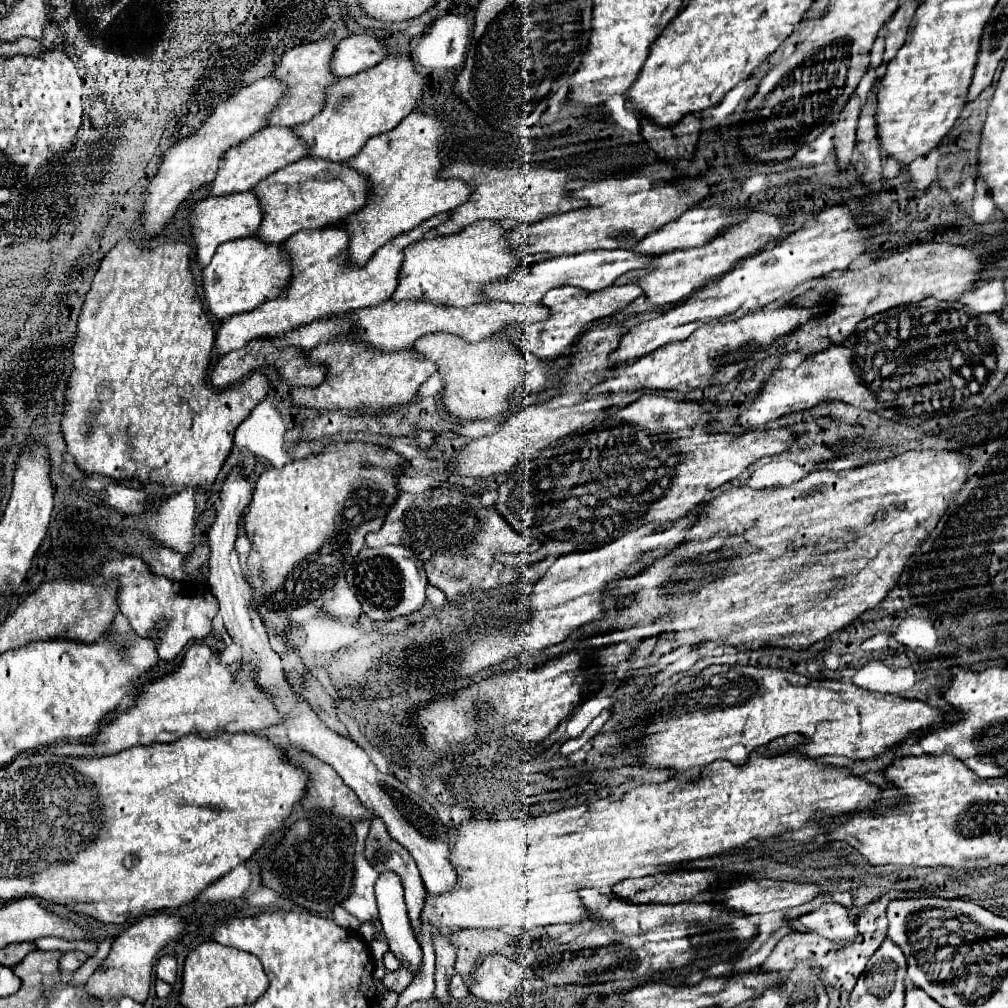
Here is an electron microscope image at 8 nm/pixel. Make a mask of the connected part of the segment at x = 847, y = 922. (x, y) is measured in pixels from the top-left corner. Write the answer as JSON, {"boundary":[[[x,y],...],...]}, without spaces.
{"boundary":[[[825,900],[819,908],[801,914],[793,924],[793,930],[827,930],[829,938],[837,944],[851,942],[857,932],[857,924],[849,918],[849,910]]]}

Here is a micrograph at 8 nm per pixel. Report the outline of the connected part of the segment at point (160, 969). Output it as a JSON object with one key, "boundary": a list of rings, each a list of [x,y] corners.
{"boundary":[[[163,954],[157,962],[157,978],[173,984],[177,978],[177,962],[173,958],[173,954]]]}

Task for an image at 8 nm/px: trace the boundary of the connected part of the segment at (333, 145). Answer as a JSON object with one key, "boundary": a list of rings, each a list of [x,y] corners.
{"boundary":[[[387,56],[377,66],[349,78],[341,78],[327,88],[323,110],[307,124],[297,124],[293,132],[307,144],[309,158],[345,162],[355,156],[371,136],[393,130],[415,106],[425,78],[415,72],[411,58]]]}

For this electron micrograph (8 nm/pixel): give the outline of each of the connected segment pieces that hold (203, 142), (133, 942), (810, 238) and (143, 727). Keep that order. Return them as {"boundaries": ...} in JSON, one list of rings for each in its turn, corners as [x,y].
{"boundaries":[[[[263,78],[253,82],[247,88],[241,88],[233,98],[227,98],[221,102],[215,112],[209,116],[209,120],[195,130],[191,136],[177,140],[161,158],[157,174],[151,178],[147,190],[143,192],[143,208],[141,208],[141,224],[145,224],[143,238],[151,240],[155,238],[163,226],[173,218],[179,204],[191,194],[193,190],[199,190],[203,184],[213,182],[217,172],[217,162],[235,144],[245,142],[253,132],[267,126],[269,112],[277,106],[279,98],[285,94],[285,84],[281,84],[275,78]]],[[[157,914],[157,916],[147,916],[139,920],[137,924],[129,926],[123,934],[119,934],[111,946],[109,956],[105,962],[93,972],[93,976],[85,984],[85,992],[97,1000],[111,1000],[111,998],[121,998],[129,996],[137,1002],[145,1002],[149,996],[149,978],[151,978],[151,968],[153,962],[157,960],[159,950],[173,938],[177,938],[185,930],[185,924],[177,920],[175,916],[167,914]]],[[[847,206],[825,208],[809,222],[805,222],[799,230],[789,234],[785,240],[777,242],[771,250],[763,250],[751,256],[749,260],[743,260],[741,264],[731,268],[725,276],[707,282],[693,296],[689,296],[685,302],[677,304],[675,308],[667,310],[659,318],[633,326],[627,334],[621,336],[619,346],[609,354],[611,368],[619,368],[631,360],[639,360],[641,356],[657,350],[657,346],[675,340],[677,326],[681,324],[693,324],[693,322],[705,324],[729,316],[741,318],[745,316],[745,312],[765,308],[767,304],[773,304],[789,296],[795,290],[795,286],[811,278],[825,276],[833,270],[849,268],[849,262],[853,262],[859,254],[863,254],[865,248],[873,242],[873,238],[867,238],[867,232],[869,232],[867,228],[857,228],[853,224]]],[[[195,642],[193,646],[189,646],[189,650],[177,670],[173,670],[171,674],[167,674],[163,678],[155,678],[153,682],[143,684],[141,694],[137,696],[135,704],[129,710],[121,712],[107,726],[103,726],[99,730],[99,734],[89,742],[89,746],[93,746],[95,756],[111,756],[129,746],[137,746],[137,744],[175,742],[177,738],[187,736],[187,734],[211,738],[211,736],[223,734],[223,732],[253,732],[253,730],[263,730],[263,728],[275,726],[281,720],[283,720],[283,716],[273,708],[273,702],[269,700],[269,696],[265,696],[265,692],[255,686],[251,670],[241,666],[239,680],[233,680],[229,668],[219,662],[219,656],[209,646]]]]}

